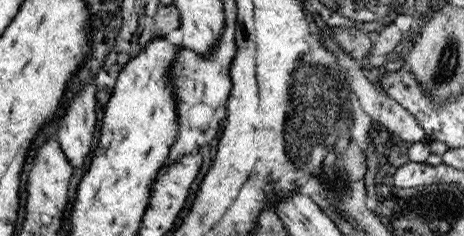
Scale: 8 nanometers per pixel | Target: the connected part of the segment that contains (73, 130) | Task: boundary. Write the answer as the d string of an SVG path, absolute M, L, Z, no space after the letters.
M84 84L69 103L66 114L60 118L57 141L62 153L73 168L82 168L88 159L94 132L96 132L96 88Z

